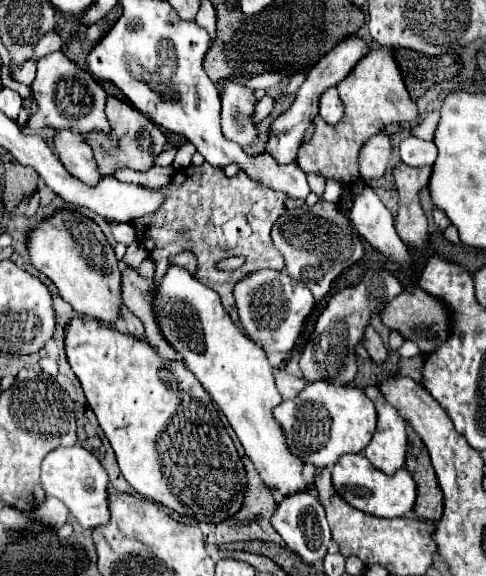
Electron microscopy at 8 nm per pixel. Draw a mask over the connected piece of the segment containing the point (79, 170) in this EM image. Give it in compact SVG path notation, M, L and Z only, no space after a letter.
M56 131L54 145L56 145L56 155L60 157L62 165L72 177L80 179L90 187L98 185L98 181L102 179L98 163L94 159L90 145L84 141L80 133L74 135L72 131Z

